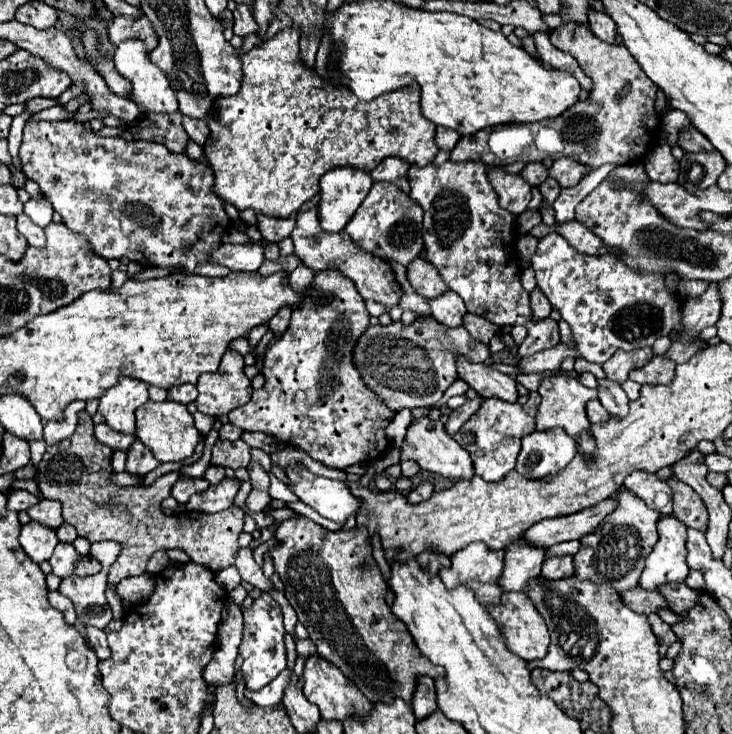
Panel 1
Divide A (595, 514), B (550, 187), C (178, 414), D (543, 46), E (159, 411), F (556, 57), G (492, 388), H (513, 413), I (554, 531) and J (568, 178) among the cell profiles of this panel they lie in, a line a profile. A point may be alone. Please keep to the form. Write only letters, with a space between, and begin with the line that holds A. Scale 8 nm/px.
A I
B
C E
D F
G
H
J

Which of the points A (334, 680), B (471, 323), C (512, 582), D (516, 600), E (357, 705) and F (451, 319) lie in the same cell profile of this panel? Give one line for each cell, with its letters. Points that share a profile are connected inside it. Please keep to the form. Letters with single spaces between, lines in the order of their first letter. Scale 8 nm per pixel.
A E
B
C
D
F

